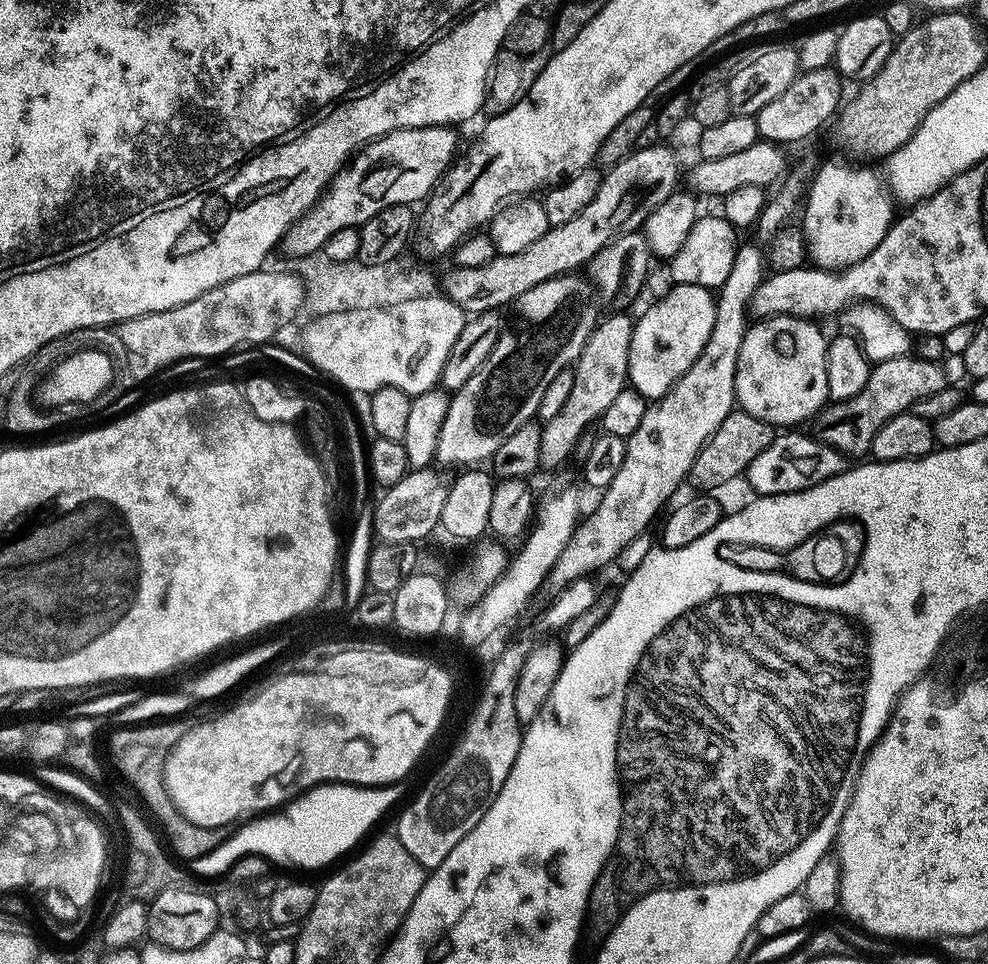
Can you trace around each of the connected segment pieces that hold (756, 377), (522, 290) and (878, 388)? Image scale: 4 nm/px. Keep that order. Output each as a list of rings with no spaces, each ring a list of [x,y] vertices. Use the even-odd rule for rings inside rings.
[[[770,316],[749,327],[736,367],[736,404],[743,411],[773,426],[800,426],[803,420],[811,421],[825,407],[828,400],[826,358],[829,341],[826,336],[824,340],[823,334],[812,324],[815,323],[811,319],[799,316]]]
[[[637,147],[627,157],[612,165],[603,173],[598,190],[586,206],[570,222],[562,226],[551,226],[538,242],[533,242],[522,250],[522,254],[497,254],[486,266],[457,268],[451,283],[455,303],[468,314],[488,314],[491,308],[500,308],[519,296],[535,290],[539,284],[564,276],[575,268],[587,265],[600,251],[609,247],[617,239],[620,231],[632,232],[643,229],[648,216],[674,191],[677,191],[676,175],[682,172],[678,156],[671,147]]]
[[[912,354],[881,360],[869,371],[866,386],[862,386],[862,390],[854,394],[854,398],[831,403],[819,413],[815,421],[815,435],[831,448],[844,453],[845,457],[867,457],[874,434],[885,422],[919,405],[922,398],[938,394],[938,390],[947,387],[949,382],[944,376],[943,367],[937,361],[924,360]]]

